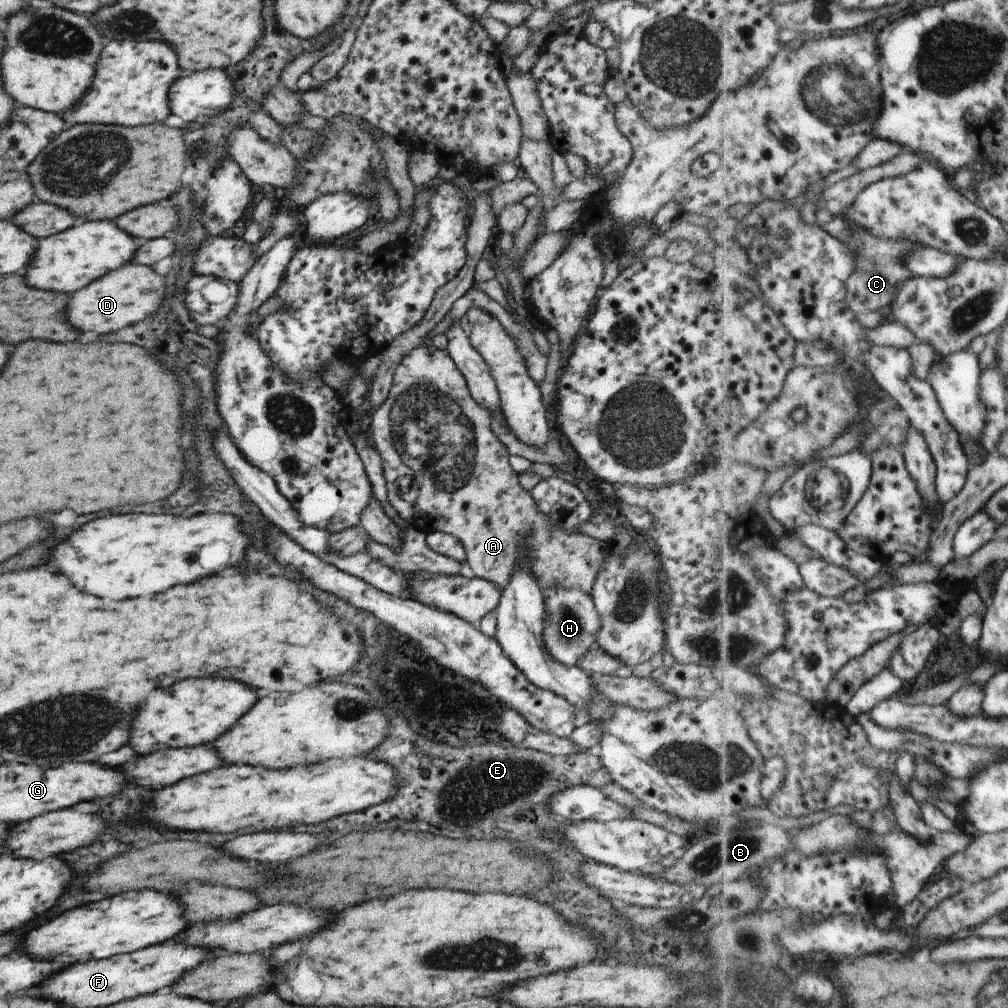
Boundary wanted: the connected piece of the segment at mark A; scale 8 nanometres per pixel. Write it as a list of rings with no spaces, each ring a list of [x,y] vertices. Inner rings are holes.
[[[421,345],[412,348],[404,357],[403,360],[396,366],[390,390],[385,401],[378,404],[378,407],[373,410],[369,430],[369,440],[371,444],[377,449],[379,457],[382,460],[382,469],[386,480],[386,497],[390,507],[397,511],[397,514],[406,522],[407,526],[414,527],[418,531],[425,533],[432,533],[433,531],[444,532],[454,536],[464,548],[466,554],[466,562],[469,568],[475,574],[475,577],[490,582],[499,592],[501,592],[510,582],[514,565],[516,564],[516,557],[520,546],[528,553],[526,556],[526,568],[531,571],[530,573],[536,580],[539,590],[541,592],[550,589],[557,585],[561,589],[576,588],[582,590],[584,593],[589,594],[592,589],[592,584],[598,575],[598,570],[602,567],[604,554],[606,553],[607,544],[604,541],[598,541],[583,533],[567,532],[564,528],[558,527],[547,515],[544,515],[539,507],[535,504],[531,493],[528,490],[523,490],[518,483],[518,474],[513,472],[510,467],[509,455],[503,444],[497,439],[489,429],[491,424],[488,410],[480,405],[468,391],[466,380],[451,360],[446,349],[438,349],[429,345]],[[413,487],[418,489],[417,497],[412,503],[403,501],[400,497],[407,494],[408,490]]]

